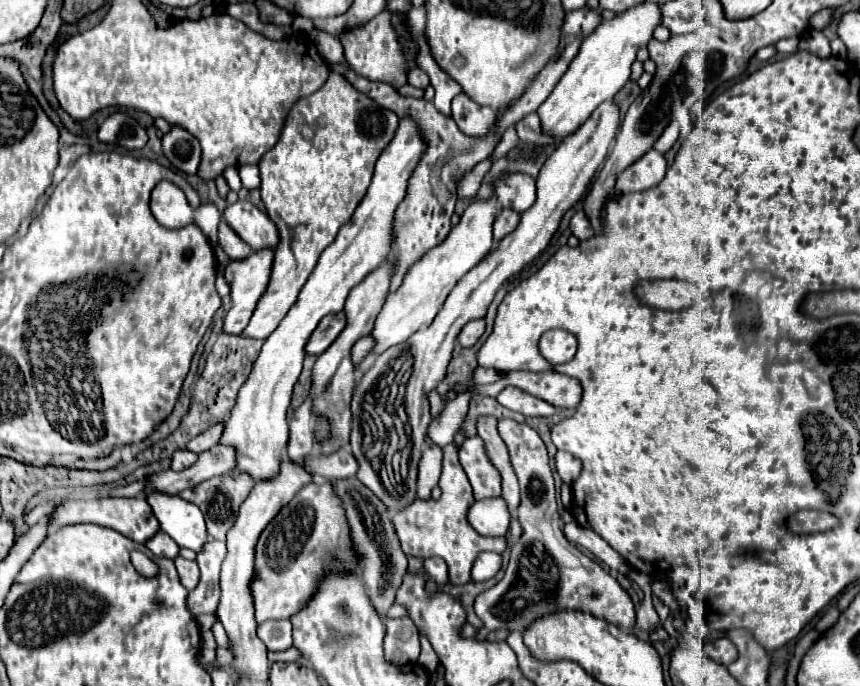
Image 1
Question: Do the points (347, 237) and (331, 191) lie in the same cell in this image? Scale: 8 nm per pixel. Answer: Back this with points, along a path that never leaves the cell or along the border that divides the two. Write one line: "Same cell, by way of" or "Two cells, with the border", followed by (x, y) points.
Two cells, with the border (309, 276), (317, 266), (321, 253), (333, 243), (339, 229), (351, 219), (361, 199), (367, 193), (377, 161)

